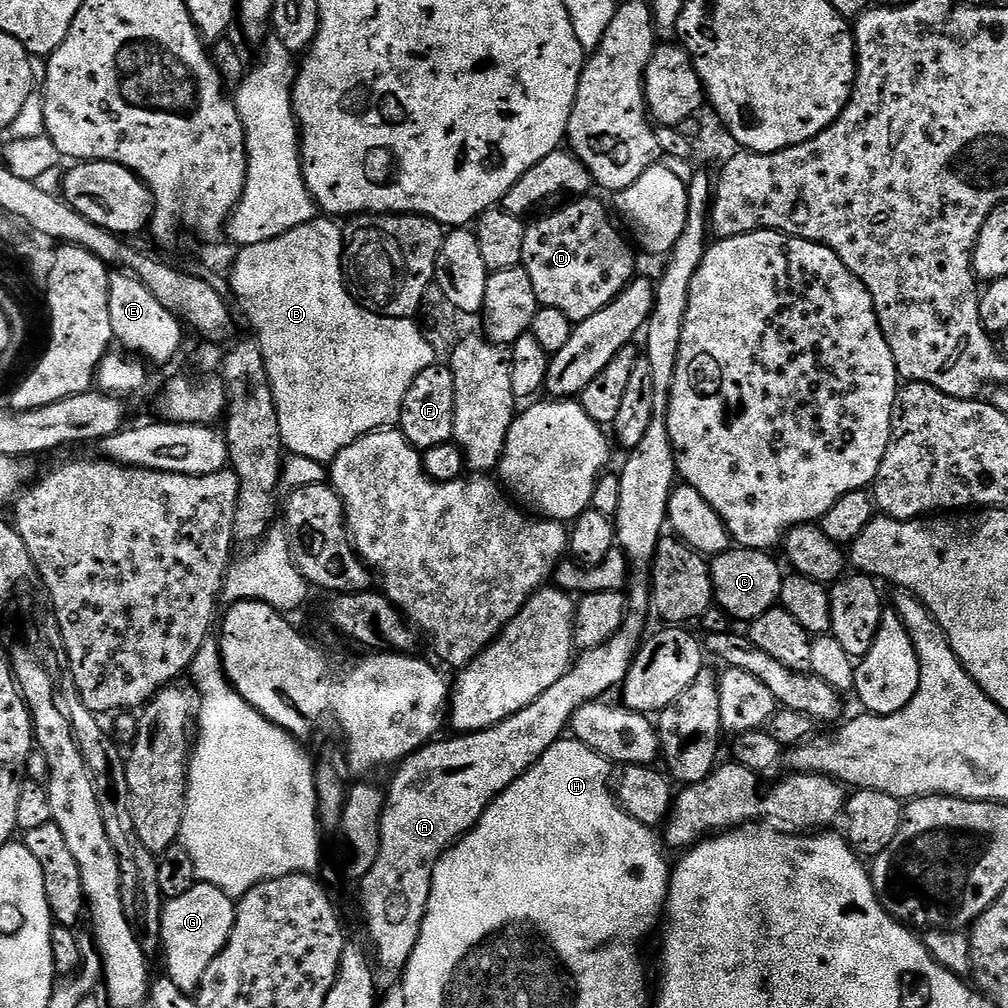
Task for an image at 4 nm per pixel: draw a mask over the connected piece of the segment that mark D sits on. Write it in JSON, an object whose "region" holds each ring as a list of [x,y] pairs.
{"region":[[[573,199],[564,207],[533,219],[524,229],[522,266],[526,274],[530,274],[530,282],[534,282],[537,305],[562,310],[562,314],[566,314],[566,318],[574,322],[598,314],[598,310],[602,310],[611,300],[615,300],[637,275],[636,256],[632,253],[633,245],[631,243],[628,245],[623,234],[612,225],[613,213],[611,211],[608,213],[604,209],[602,201],[592,199]]]}

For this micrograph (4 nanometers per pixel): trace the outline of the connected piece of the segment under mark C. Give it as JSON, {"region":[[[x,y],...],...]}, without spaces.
{"region":[[[737,547],[735,551],[721,554],[711,561],[714,600],[733,621],[751,622],[777,607],[785,573],[780,572],[775,558],[767,551],[741,547]]]}

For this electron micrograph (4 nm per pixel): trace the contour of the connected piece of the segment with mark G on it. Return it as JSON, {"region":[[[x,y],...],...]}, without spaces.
{"region":[[[198,882],[182,898],[174,898],[163,905],[160,915],[160,929],[158,937],[164,943],[164,964],[168,967],[167,977],[171,978],[179,990],[189,994],[195,993],[202,982],[202,974],[206,974],[206,966],[214,962],[214,958],[226,946],[230,934],[234,930],[236,921],[236,904],[233,897],[213,884]]]}

